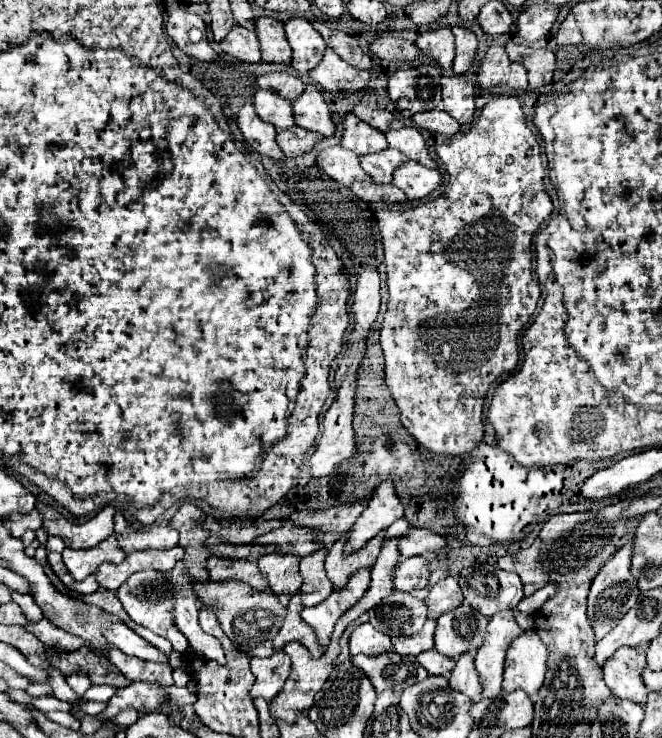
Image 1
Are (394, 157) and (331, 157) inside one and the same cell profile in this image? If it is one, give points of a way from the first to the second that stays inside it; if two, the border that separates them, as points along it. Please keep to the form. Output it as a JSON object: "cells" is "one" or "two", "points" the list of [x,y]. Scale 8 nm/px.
{"cells":"two","points":[[358,156],[361,167],[365,170],[365,173],[369,175],[371,181]]}

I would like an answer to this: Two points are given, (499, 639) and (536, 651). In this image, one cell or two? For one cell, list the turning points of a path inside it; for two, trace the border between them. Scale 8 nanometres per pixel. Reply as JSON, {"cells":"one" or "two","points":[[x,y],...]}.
{"cells":"two","points":[[502,690],[507,651],[511,643],[519,635],[522,635],[524,631]]}

